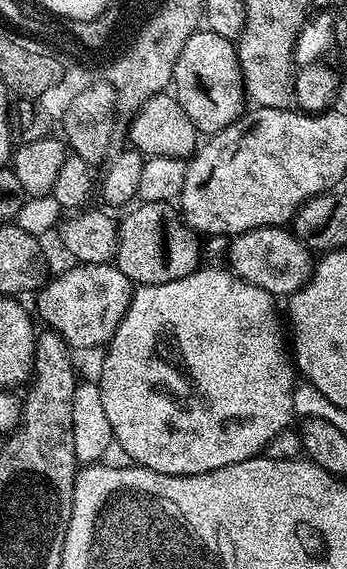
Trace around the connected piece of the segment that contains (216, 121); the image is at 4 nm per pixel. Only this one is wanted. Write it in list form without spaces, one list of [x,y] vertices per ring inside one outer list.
[[[200,28],[184,39],[179,48],[179,54],[174,55],[173,93],[200,135],[217,134],[243,117],[245,91],[236,43],[225,36],[217,36],[217,32]]]

